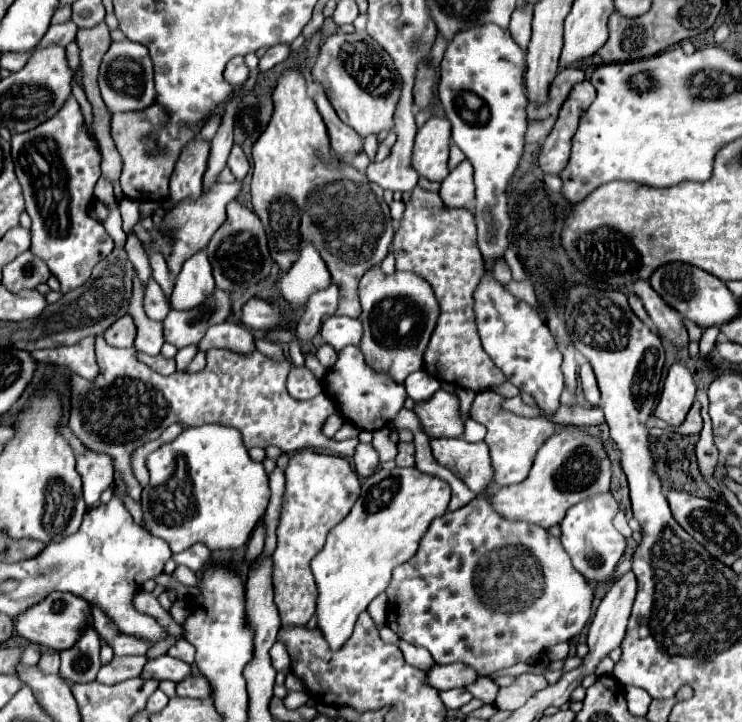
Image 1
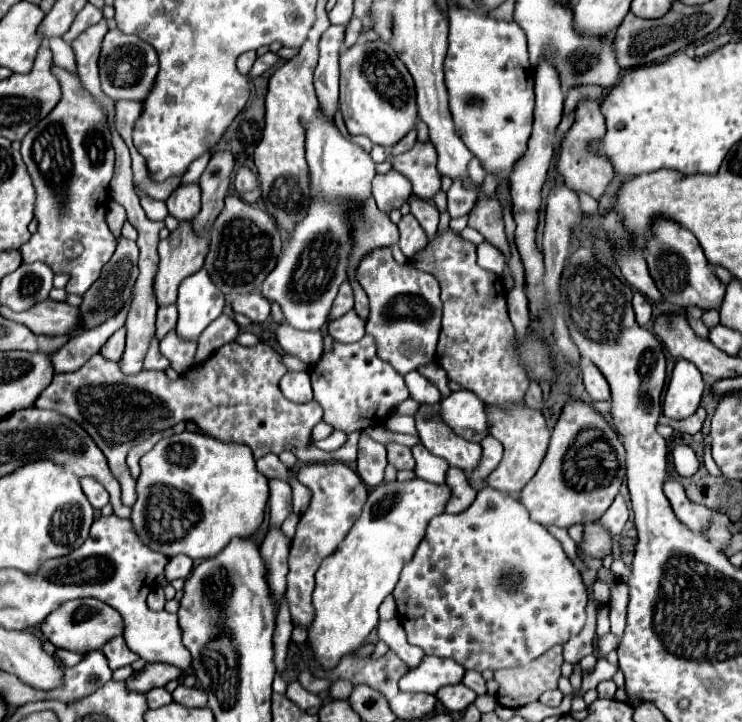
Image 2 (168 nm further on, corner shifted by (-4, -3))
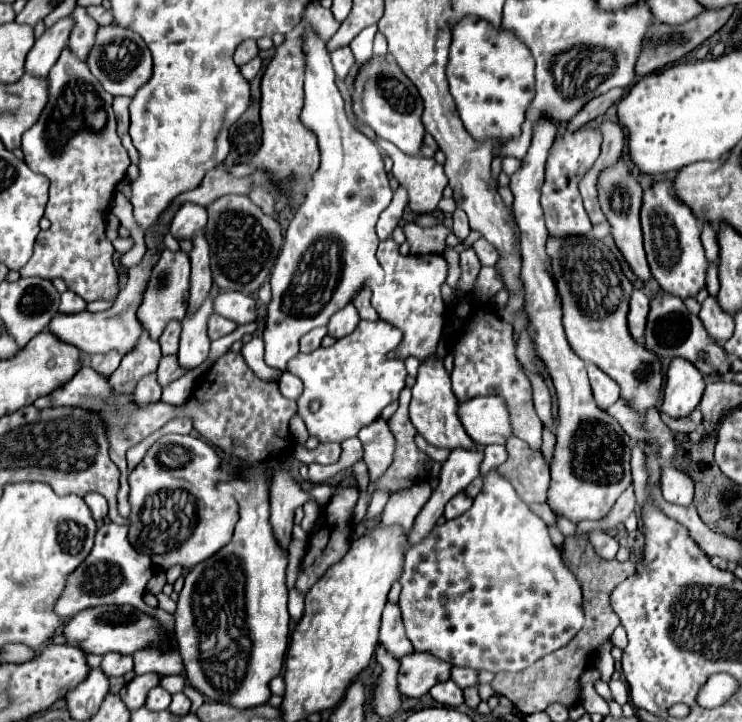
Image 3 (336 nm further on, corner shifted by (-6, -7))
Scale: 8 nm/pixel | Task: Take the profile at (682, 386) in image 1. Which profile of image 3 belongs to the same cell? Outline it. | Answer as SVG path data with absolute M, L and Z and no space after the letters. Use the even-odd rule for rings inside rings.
M670 359L666 371L666 385L660 411L670 417L686 417L690 415L702 399L704 393L704 377L690 361L686 359Z

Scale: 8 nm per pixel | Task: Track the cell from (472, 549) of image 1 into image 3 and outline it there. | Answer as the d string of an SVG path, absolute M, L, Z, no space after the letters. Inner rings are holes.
M490 469L484 475L482 491L476 495L474 505L462 517L446 521L444 525L436 525L432 529L432 533L422 543L418 543L418 545L414 545L406 551L404 569L402 569L402 575L400 575L400 585L402 585L402 593L400 593L398 605L402 609L402 619L404 619L404 625L406 625L406 633L408 633L408 639L412 641L414 649L416 651L430 651L438 659L448 661L450 665L456 665L456 667L470 667L470 669L476 669L476 671L484 669L484 671L492 671L492 673L522 671L528 665L532 665L534 661L538 661L540 657L564 647L584 625L580 583L576 581L576 577L562 563L560 551L550 541L546 523L518 497L518 493L510 485L510 481L506 481L496 469Z

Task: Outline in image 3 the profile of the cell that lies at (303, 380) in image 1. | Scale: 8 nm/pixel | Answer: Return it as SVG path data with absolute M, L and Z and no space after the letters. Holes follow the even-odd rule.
M282 373L282 377L280 377L280 381L278 381L278 387L280 387L280 393L284 395L284 397L288 397L288 399L298 399L300 397L300 393L302 393L302 381L296 377L296 375L292 375L292 373Z

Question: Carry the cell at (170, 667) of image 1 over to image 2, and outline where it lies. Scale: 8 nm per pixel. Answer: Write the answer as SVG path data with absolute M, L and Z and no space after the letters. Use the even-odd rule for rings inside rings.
M148 663L140 673L134 673L126 685L132 691L138 693L148 693L154 687L164 687L168 681L180 679L182 677L182 669L176 669L176 665L168 665L168 663Z

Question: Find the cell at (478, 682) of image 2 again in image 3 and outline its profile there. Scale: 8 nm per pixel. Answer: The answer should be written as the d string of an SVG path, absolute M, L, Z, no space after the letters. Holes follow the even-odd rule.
M452 667L452 671L450 671L450 679L452 679L458 687L462 687L462 689L466 689L466 687L470 687L470 685L478 685L476 671L474 671L474 669Z

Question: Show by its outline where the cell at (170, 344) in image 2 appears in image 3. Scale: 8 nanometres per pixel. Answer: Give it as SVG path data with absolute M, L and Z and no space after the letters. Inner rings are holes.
M164 355L162 361L160 361L160 367L158 367L156 375L158 375L158 383L160 383L162 387L166 387L166 385L172 383L174 379L182 377L182 369L180 369L180 365L178 365L176 355Z

